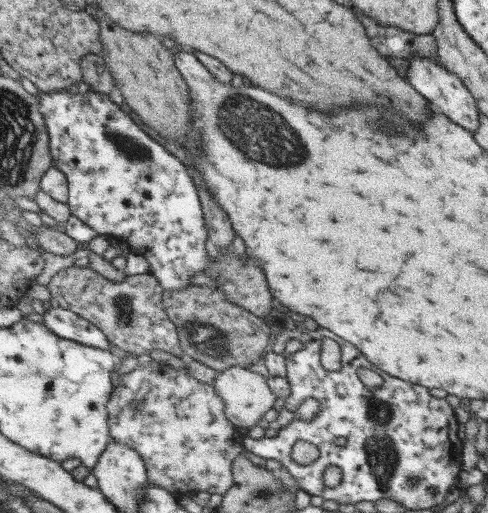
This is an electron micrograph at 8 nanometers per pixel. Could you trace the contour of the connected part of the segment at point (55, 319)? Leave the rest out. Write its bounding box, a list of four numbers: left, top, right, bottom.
[43,306,112,350]

